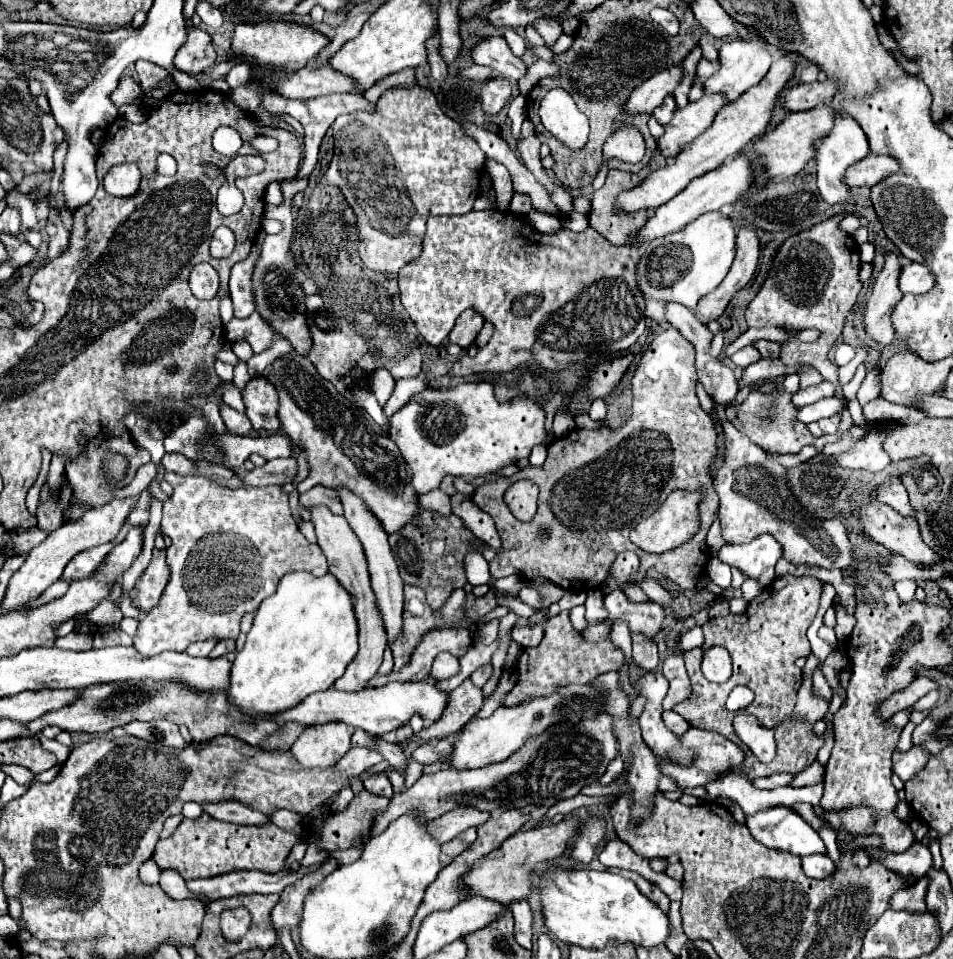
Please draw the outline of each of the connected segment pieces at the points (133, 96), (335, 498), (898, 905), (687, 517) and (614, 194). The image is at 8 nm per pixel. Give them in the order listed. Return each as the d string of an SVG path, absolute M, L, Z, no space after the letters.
M122 78L122 82L118 84L118 90L114 90L114 96L112 96L116 108L120 108L122 104L140 104L140 98L142 98L142 88L132 78Z
M317 485L310 488L308 492L304 492L304 506L312 506L312 504L318 504L318 502L328 506L332 513L343 515L344 508L342 508L342 502L340 502L340 496L338 496L336 490Z
M926 878L918 880L918 884L914 884L914 888L906 888L906 890L898 890L892 894L890 898L890 910L894 912L910 912L910 914L926 914Z
M676 490L664 504L662 508L658 508L650 518L642 520L630 534L630 540L646 550L646 552L654 552L654 554L660 554L660 552L666 552L666 550L672 550L676 548L678 544L686 542L690 536L694 536L694 532L698 530L698 524L700 524L700 518L698 518L698 502L700 502L702 494L700 492L684 492L684 490Z
M610 170L606 184L592 198L590 226L598 230L602 236L606 236L612 244L618 244L618 246L626 246L626 242L630 244L632 238L636 236L634 232L638 232L648 220L646 210L638 210L630 214L616 210L614 202L618 200L620 192L626 192L636 184L638 182L632 182L630 172Z

